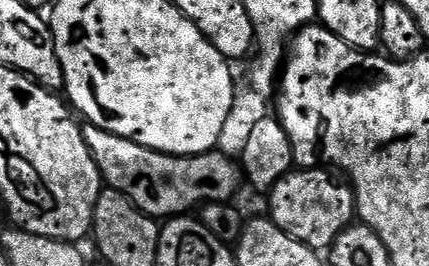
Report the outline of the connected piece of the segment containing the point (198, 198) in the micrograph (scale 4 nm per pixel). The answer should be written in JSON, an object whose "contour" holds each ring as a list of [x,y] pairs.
{"contour":[[[89,123],[82,125],[82,134],[88,143],[88,151],[92,151],[92,159],[96,159],[96,167],[102,172],[103,182],[109,188],[118,189],[149,217],[169,219],[186,215],[210,201],[230,201],[238,189],[239,166],[235,158],[233,161],[219,151],[195,157],[173,157]]]}

